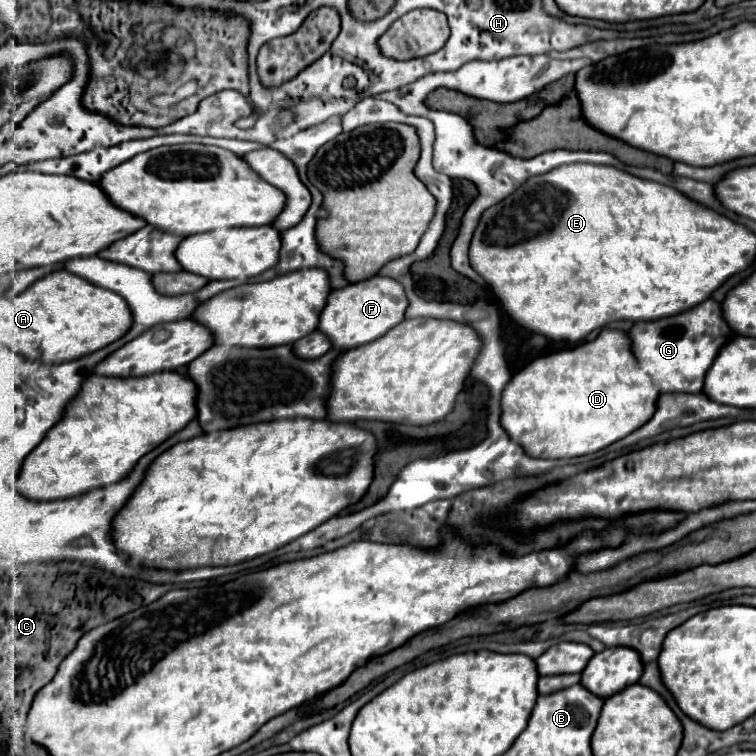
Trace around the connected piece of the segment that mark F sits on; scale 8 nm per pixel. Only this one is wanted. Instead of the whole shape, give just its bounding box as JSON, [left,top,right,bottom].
[318,275,408,349]

